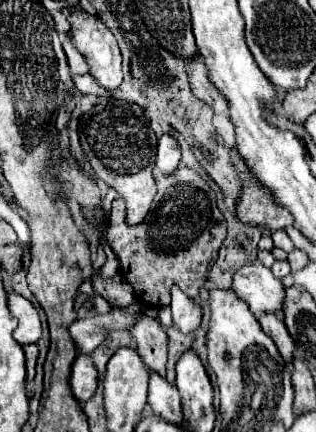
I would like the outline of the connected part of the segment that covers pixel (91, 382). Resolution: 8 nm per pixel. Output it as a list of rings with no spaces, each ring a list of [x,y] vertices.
[[[78,355],[72,363],[70,389],[74,397],[84,403],[94,395],[96,389],[96,367],[88,355]]]

